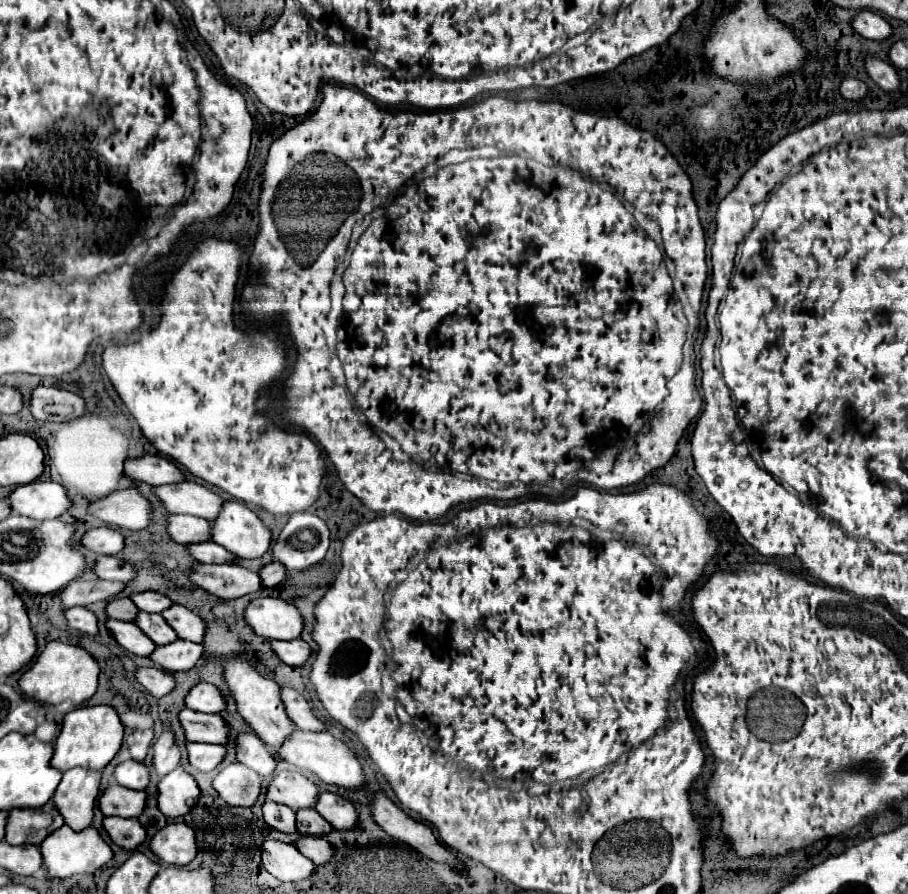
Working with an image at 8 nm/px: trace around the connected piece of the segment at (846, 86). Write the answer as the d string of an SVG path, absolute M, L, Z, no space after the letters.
M845 79L841 83L841 95L849 101L861 101L871 93L871 89L867 87L867 83L859 81L859 79Z

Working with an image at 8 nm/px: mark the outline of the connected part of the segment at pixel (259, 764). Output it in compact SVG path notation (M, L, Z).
M253 733L241 735L237 739L237 759L263 777L273 775L273 771L277 769L277 759L267 751L265 743Z

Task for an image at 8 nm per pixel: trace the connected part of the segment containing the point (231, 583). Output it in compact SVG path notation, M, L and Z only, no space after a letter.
M199 563L195 565L189 577L193 579L195 585L221 599L237 599L261 591L259 573L249 571L235 563L223 563L223 565Z

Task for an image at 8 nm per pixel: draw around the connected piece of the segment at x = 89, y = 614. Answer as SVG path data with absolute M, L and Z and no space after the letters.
M71 607L71 609L65 611L65 617L67 617L69 627L73 627L77 631L91 633L91 635L99 633L99 619L97 619L97 615L93 611L85 609L85 607Z

